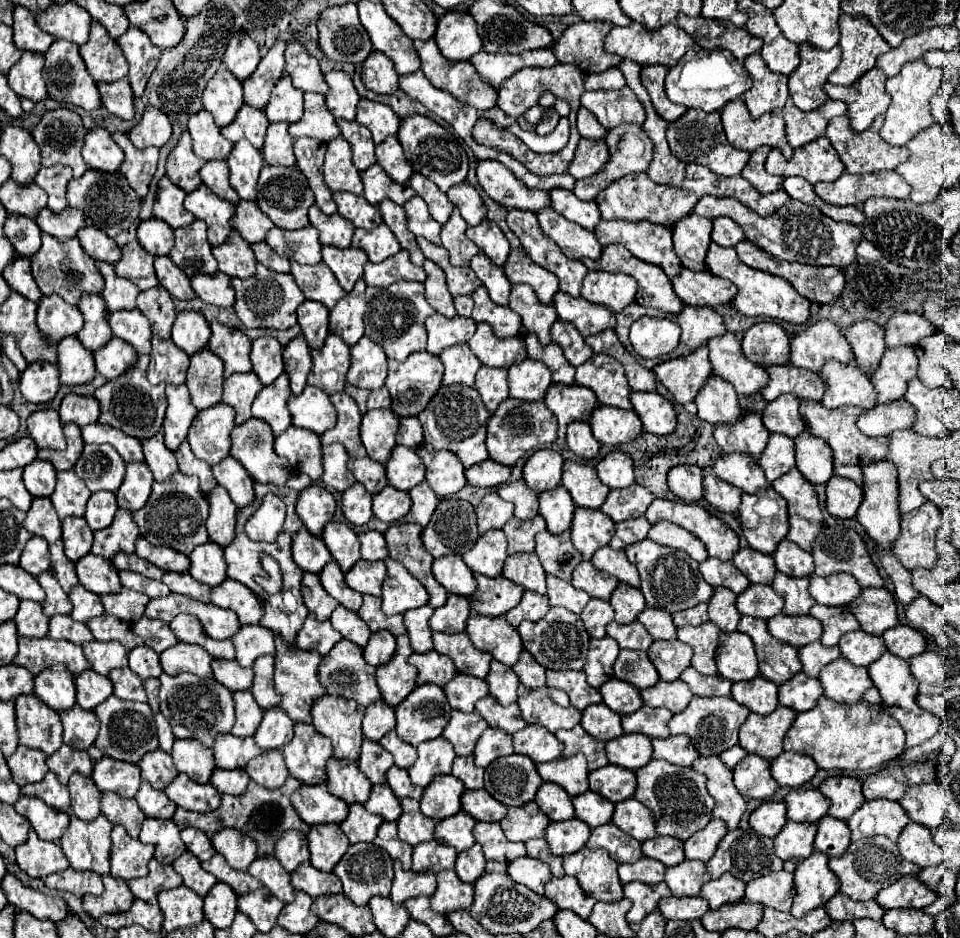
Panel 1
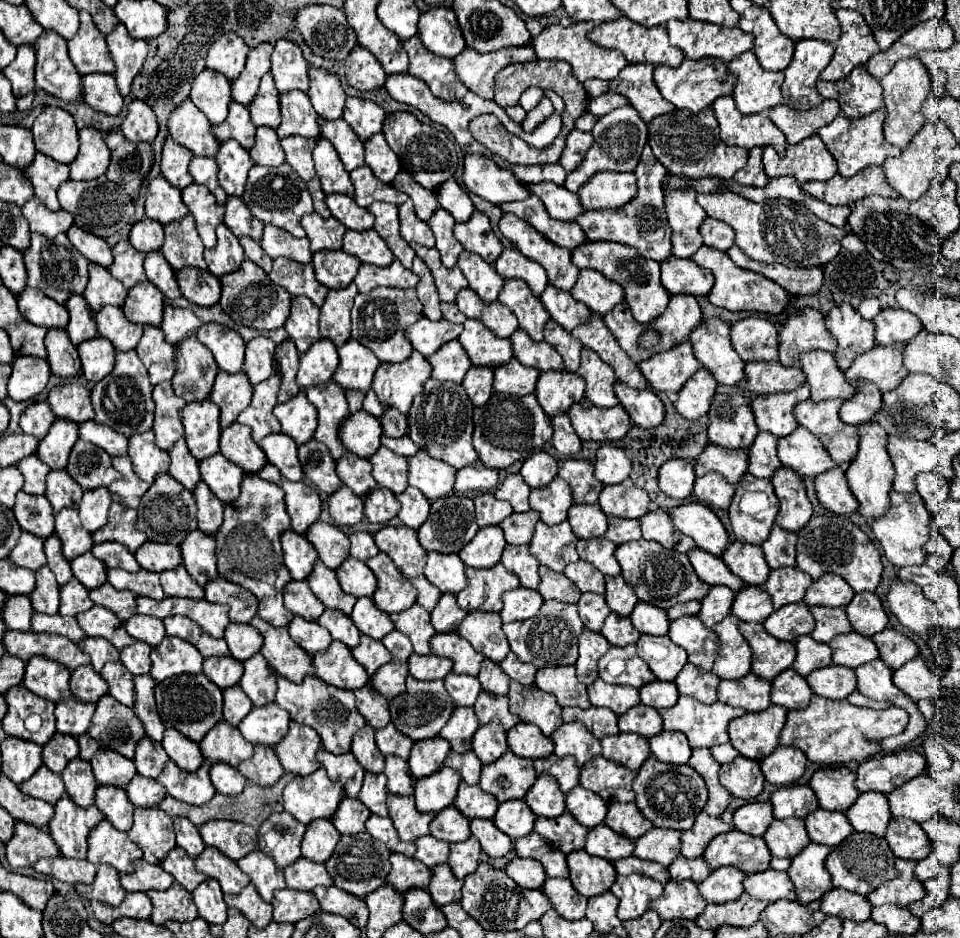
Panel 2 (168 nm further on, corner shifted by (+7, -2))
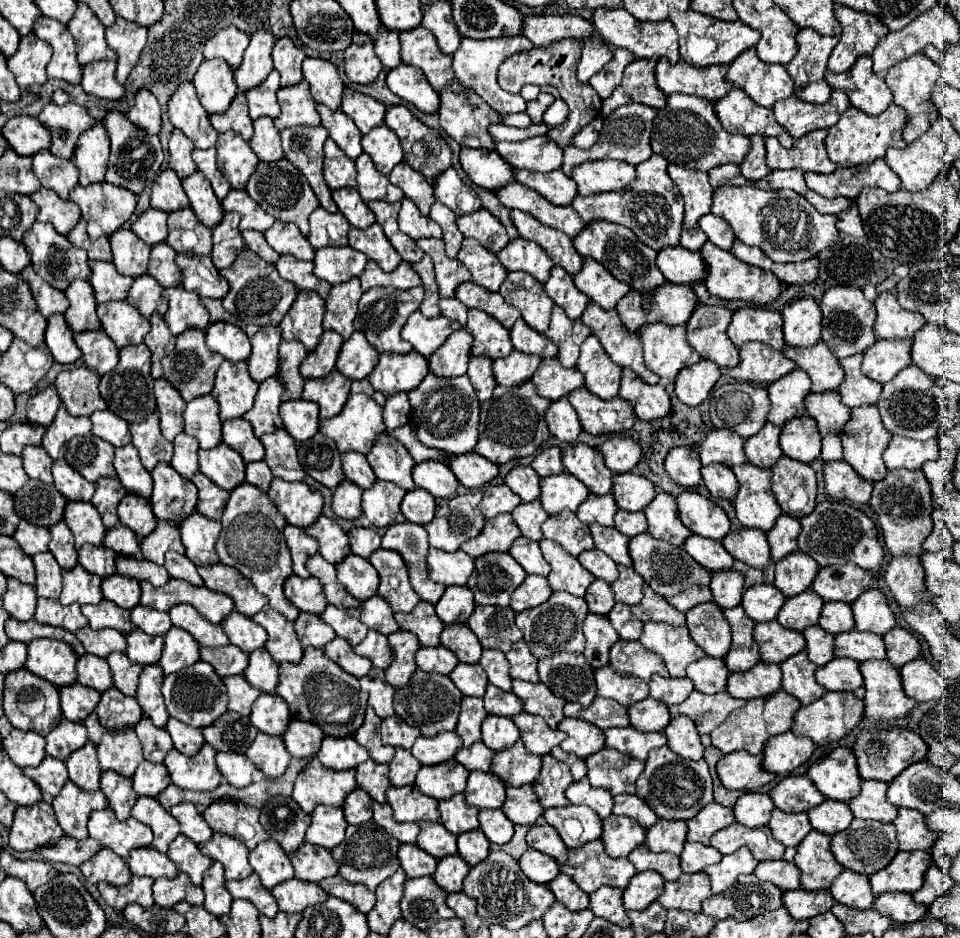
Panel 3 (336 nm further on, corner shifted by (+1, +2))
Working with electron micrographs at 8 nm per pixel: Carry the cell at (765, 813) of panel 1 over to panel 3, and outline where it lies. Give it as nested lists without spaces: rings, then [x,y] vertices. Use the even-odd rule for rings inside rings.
[[[758,792],[742,794],[738,798],[738,802],[734,804],[736,820],[744,826],[750,826],[750,828],[766,826],[772,810],[774,810],[772,798],[768,794],[758,794]]]

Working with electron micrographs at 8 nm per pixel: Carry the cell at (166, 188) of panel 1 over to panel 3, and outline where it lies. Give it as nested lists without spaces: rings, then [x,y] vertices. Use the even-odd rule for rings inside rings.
[[[164,170],[156,182],[152,184],[152,196],[150,196],[150,204],[156,210],[162,212],[178,212],[190,206],[188,196],[182,190],[180,178],[172,172],[172,170]]]

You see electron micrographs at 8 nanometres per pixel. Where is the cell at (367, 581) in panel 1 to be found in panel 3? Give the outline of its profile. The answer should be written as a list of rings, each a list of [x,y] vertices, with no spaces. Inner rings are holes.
[[[350,554],[336,566],[336,570],[338,570],[340,584],[360,602],[364,602],[376,594],[380,576],[366,558]]]

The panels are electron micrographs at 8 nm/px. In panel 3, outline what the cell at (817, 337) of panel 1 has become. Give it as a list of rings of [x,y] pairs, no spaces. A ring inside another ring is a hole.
[[[802,298],[782,310],[784,344],[792,348],[814,346],[822,334],[822,312],[814,298]]]

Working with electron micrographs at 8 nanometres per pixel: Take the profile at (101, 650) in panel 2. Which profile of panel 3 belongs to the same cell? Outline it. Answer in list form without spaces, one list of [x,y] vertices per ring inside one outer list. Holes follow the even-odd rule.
[[[90,626],[80,628],[76,638],[84,644],[88,654],[106,658],[112,652],[126,652],[126,636],[118,630],[92,630]]]

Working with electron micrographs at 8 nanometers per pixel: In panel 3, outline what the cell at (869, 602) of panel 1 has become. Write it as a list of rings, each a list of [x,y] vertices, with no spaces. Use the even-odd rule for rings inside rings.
[[[870,588],[852,602],[852,612],[856,620],[856,630],[872,632],[872,634],[886,634],[896,626],[896,618],[878,588]]]

